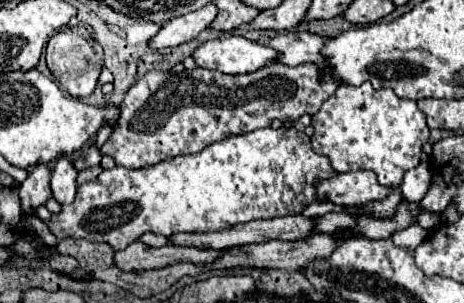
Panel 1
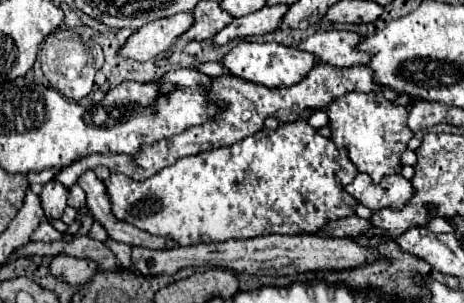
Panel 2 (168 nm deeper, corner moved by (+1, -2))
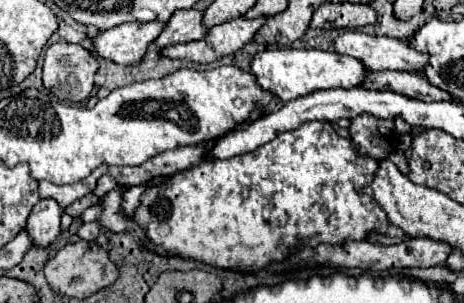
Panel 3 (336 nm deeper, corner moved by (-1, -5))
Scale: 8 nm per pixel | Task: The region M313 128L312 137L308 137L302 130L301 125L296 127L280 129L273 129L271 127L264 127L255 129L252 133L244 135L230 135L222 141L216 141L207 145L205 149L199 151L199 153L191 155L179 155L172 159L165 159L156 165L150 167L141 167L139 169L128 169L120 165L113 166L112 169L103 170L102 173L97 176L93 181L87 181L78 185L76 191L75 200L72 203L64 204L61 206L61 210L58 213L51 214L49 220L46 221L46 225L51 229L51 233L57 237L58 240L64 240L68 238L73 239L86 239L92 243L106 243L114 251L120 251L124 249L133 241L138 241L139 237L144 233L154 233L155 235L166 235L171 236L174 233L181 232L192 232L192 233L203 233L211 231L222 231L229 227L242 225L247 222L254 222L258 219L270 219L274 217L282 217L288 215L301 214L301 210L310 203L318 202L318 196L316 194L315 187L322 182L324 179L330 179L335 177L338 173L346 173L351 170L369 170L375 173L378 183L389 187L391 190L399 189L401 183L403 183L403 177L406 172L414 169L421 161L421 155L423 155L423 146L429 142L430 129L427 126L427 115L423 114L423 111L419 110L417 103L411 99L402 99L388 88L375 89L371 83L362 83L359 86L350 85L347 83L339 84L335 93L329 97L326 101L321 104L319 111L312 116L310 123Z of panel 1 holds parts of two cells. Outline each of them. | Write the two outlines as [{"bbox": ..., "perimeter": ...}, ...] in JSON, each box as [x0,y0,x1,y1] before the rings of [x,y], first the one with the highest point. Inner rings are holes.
[{"bbox":[310,82,430,190],"perimeter":[[[369,82],[359,86],[339,84],[335,93],[324,101],[319,111],[312,116],[310,125],[313,128],[313,135],[310,138],[313,151],[327,157],[336,173],[346,173],[351,170],[373,171],[378,183],[391,190],[399,189],[406,172],[420,163],[423,146],[430,139],[427,115],[419,110],[415,101],[402,99],[395,94],[395,91],[388,88],[375,89]]]},{"bbox":[46,125,338,251],"perimeter":[[[301,125],[296,127],[280,129],[273,129],[271,127],[264,127],[255,129],[252,133],[244,135],[230,135],[222,141],[216,141],[207,145],[205,149],[199,151],[199,153],[191,155],[179,155],[172,159],[165,159],[156,165],[150,167],[141,167],[139,169],[128,169],[120,165],[113,166],[112,169],[103,170],[102,173],[97,176],[93,181],[87,181],[78,185],[76,191],[75,200],[72,203],[64,204],[61,206],[61,210],[58,213],[51,214],[49,220],[46,221],[46,225],[51,229],[51,233],[57,237],[58,240],[64,240],[68,238],[73,239],[86,239],[92,243],[106,243],[114,251],[120,251],[124,249],[133,241],[138,241],[139,237],[144,233],[154,233],[155,235],[171,236],[174,233],[192,232],[203,233],[211,231],[222,231],[229,227],[242,225],[247,222],[254,222],[258,219],[270,219],[274,217],[282,217],[288,215],[301,214],[301,210],[310,203],[318,202],[318,196],[316,194],[315,187],[324,179],[330,179],[338,175],[331,167],[329,159],[324,155],[319,155],[313,151],[311,146],[310,137],[304,133]]]}]

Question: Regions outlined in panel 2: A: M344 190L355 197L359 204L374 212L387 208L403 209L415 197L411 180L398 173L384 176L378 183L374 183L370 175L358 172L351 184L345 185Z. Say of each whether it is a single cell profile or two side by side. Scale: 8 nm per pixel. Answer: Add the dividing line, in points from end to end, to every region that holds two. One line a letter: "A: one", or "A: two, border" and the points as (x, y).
A: one

